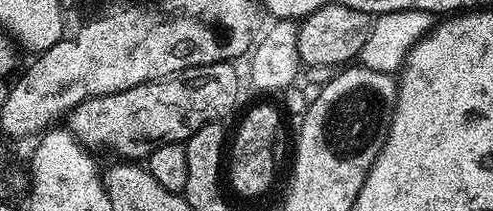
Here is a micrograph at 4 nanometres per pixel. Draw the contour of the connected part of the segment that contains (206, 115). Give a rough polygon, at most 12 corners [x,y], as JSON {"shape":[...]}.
{"shape":[[228,61],[89,97],[68,115],[87,147],[145,159],[238,101]]}

